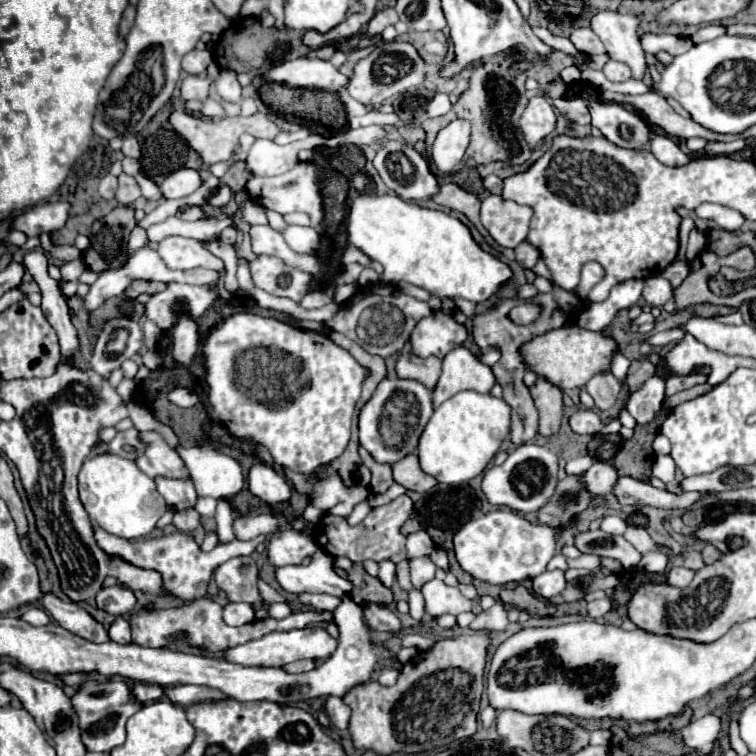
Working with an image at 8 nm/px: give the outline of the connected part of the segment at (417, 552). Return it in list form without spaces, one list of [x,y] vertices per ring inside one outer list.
[[[425,530],[409,534],[406,537],[407,559],[430,555],[435,544]]]

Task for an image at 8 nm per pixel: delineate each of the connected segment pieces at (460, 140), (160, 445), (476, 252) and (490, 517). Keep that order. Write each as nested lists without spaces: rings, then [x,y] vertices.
[[[453,121],[439,131],[433,143],[433,161],[439,171],[451,173],[463,161],[469,145],[469,121]]]
[[[141,433],[141,437],[149,443],[149,449],[141,457],[137,457],[135,463],[145,475],[149,475],[151,479],[191,479],[187,467],[183,465],[183,459],[165,443],[165,439],[159,433]]]
[[[353,195],[349,199],[345,225],[349,243],[383,265],[385,285],[407,281],[427,289],[435,297],[461,297],[481,303],[513,277],[511,267],[495,255],[483,251],[475,243],[469,227],[457,217],[419,207],[397,195]]]
[[[497,509],[463,525],[453,537],[453,545],[463,571],[491,585],[507,585],[521,583],[543,573],[551,557],[557,553],[557,539],[559,531],[529,523],[511,509]]]

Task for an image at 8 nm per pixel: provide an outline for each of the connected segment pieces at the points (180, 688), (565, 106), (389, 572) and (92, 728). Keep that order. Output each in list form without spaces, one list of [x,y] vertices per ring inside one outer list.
[[[175,685],[175,687],[167,687],[167,689],[163,689],[163,697],[169,699],[171,703],[175,703],[175,705],[181,705],[181,707],[187,707],[187,705],[193,705],[193,703],[201,703],[201,701],[227,699],[217,689],[203,687],[203,685]]]
[[[559,97],[559,99],[553,99],[553,105],[563,113],[566,119],[577,124],[578,127],[584,128],[583,132],[587,131],[587,134],[577,137],[583,138],[591,134],[591,117],[587,103],[583,98],[563,99],[563,97]]]
[[[383,559],[383,561],[379,563],[379,573],[377,573],[377,577],[379,577],[387,587],[391,587],[393,581],[395,581],[395,563]]]
[[[87,679],[71,697],[71,705],[75,705],[75,713],[79,717],[81,741],[89,751],[111,751],[125,741],[125,723],[131,715],[135,715],[143,705],[135,701],[131,689],[125,681],[97,681]]]

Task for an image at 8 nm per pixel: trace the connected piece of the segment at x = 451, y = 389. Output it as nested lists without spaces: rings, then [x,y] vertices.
[[[455,347],[443,359],[443,373],[433,391],[433,405],[439,407],[443,401],[453,397],[459,391],[473,389],[479,393],[489,393],[495,385],[491,367],[479,361],[467,347]]]

